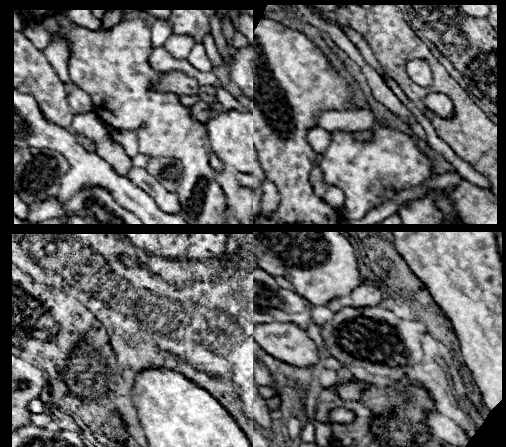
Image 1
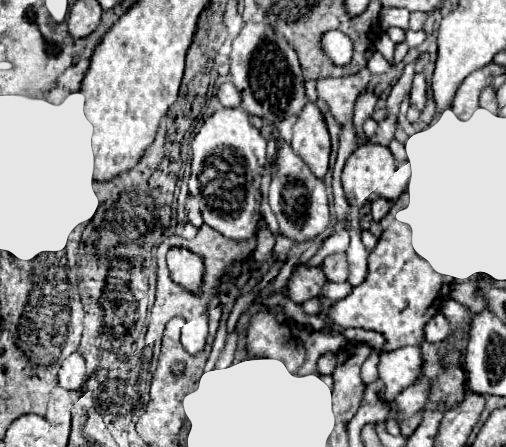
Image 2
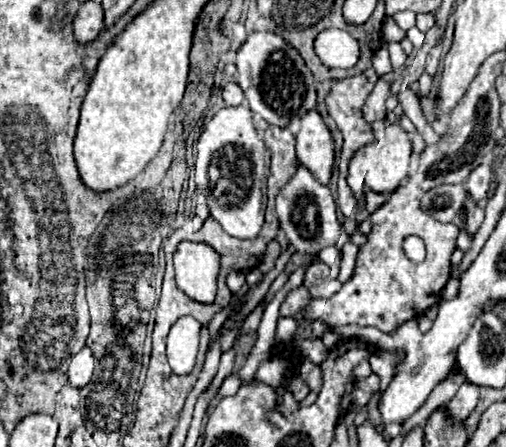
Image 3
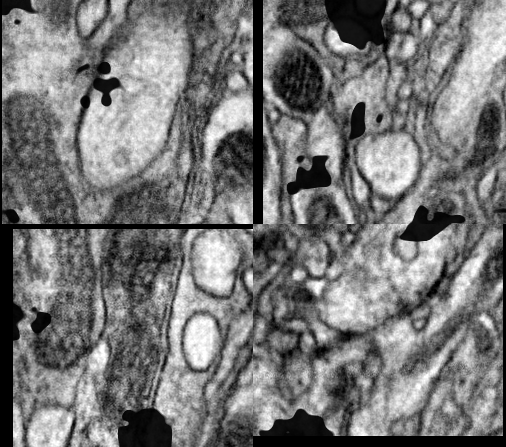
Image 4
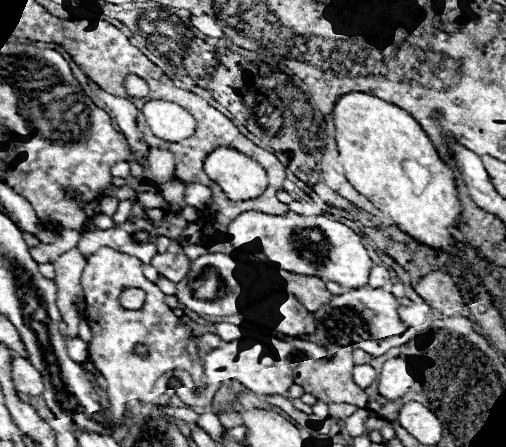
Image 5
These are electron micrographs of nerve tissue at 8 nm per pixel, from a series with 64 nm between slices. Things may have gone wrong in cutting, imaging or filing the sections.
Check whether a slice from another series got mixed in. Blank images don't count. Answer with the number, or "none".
none

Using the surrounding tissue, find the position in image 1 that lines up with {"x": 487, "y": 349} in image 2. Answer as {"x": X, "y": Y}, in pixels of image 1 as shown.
{"x": 31, "y": 120}

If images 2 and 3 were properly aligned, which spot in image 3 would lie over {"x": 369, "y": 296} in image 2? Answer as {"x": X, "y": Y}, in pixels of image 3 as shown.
{"x": 362, "y": 294}

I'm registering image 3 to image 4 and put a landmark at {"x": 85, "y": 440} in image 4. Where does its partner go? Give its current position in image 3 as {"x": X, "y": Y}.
{"x": 70, "y": 444}

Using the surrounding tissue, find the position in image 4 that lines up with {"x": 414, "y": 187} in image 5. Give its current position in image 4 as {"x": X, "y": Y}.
{"x": 139, "y": 88}

